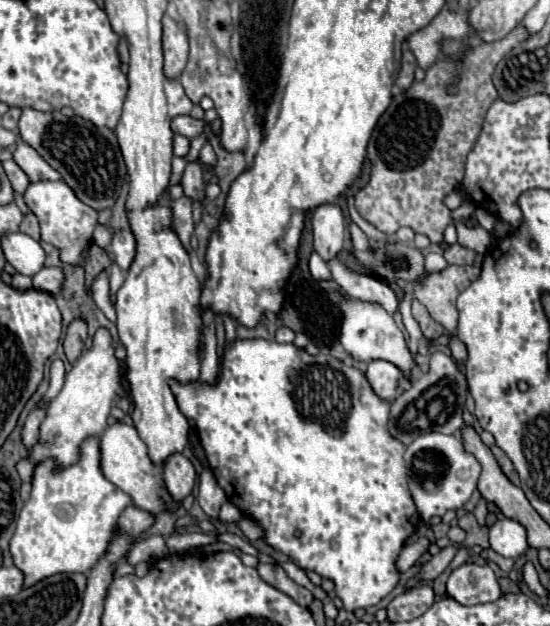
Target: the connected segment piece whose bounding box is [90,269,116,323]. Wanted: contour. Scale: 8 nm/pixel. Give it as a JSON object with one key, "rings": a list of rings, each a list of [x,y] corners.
{"rings":[[[106,269],[100,275],[94,277],[94,281],[90,285],[90,291],[92,291],[92,299],[98,305],[98,309],[114,323],[116,321],[116,311],[114,311],[114,303],[110,299],[112,295],[110,295],[110,283],[108,283],[108,271]]]}

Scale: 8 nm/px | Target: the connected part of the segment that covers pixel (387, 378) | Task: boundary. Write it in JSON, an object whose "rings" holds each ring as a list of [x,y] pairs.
{"rings":[[[370,361],[366,369],[366,377],[374,389],[374,393],[386,401],[392,401],[398,391],[398,379],[402,371],[390,361]]]}

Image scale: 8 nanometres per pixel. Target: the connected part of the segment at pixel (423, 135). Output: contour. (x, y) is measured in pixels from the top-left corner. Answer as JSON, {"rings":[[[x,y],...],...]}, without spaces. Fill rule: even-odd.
{"rings":[[[518,25],[508,37],[474,47],[460,63],[440,57],[426,71],[422,83],[412,83],[410,89],[394,95],[368,141],[368,159],[372,161],[370,181],[354,195],[354,205],[368,223],[388,235],[396,233],[400,227],[410,227],[414,233],[424,233],[432,243],[442,243],[444,229],[454,225],[458,241],[470,241],[472,229],[452,219],[444,197],[464,179],[464,161],[470,149],[474,149],[474,141],[478,141],[488,107],[498,99],[492,85],[496,63],[528,37],[528,29]],[[458,73],[462,73],[460,81]],[[448,83],[456,83],[460,93],[448,95],[444,91]]]}

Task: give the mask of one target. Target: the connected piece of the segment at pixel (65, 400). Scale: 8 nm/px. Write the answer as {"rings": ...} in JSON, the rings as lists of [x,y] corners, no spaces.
{"rings":[[[100,327],[92,339],[92,347],[86,349],[70,373],[64,379],[64,387],[58,397],[50,403],[48,415],[40,425],[40,441],[30,451],[30,461],[36,465],[46,457],[54,457],[58,467],[66,467],[78,461],[80,443],[88,437],[98,437],[108,427],[108,415],[114,403],[114,397],[120,389],[120,363],[116,359],[114,339],[106,327]]]}

